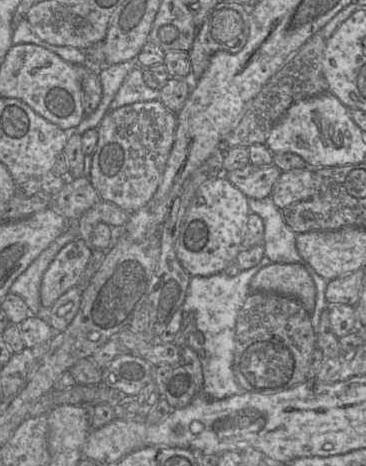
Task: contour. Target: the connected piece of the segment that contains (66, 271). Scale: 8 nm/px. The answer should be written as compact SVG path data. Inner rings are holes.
M81 238L66 244L45 271L41 287L41 304L50 309L68 289L77 286L92 255L92 249Z

